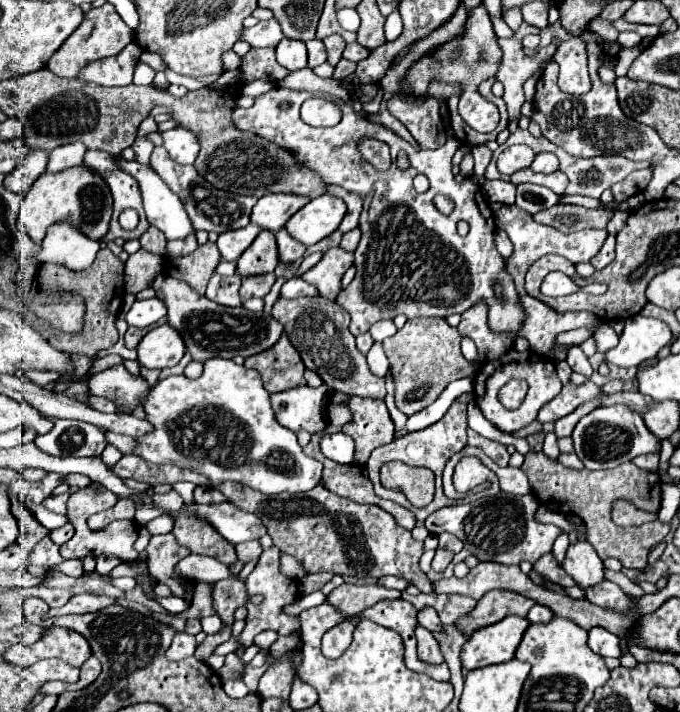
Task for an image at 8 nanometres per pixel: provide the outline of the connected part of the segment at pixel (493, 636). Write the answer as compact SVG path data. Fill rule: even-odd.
M507 616L497 624L475 630L461 648L461 664L465 670L483 668L487 664L501 664L513 660L515 648L527 630L529 620Z

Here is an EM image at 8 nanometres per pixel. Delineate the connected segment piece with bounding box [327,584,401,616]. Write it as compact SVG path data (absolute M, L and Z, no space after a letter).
M341 584L327 596L327 604L335 606L343 616L353 616L361 612L367 606L373 606L379 600L385 598L399 598L399 590L387 590L383 586L353 586L353 584Z

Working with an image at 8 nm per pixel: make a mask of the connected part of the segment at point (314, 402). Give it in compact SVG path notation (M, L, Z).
M327 384L319 388L293 388L271 394L271 408L281 426L293 432L307 430L309 434L319 434L326 426L326 411L323 408L329 400L327 394L331 396L331 388Z

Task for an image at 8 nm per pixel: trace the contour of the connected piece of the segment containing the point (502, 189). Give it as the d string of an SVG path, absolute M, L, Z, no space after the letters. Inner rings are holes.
M485 180L481 190L487 194L489 202L513 204L515 202L515 184L503 180Z

